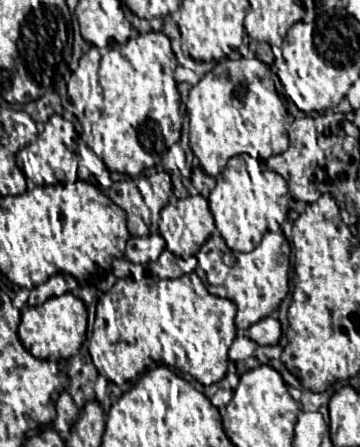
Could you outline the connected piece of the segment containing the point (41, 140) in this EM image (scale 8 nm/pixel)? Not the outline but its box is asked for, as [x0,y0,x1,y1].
[16,115,78,186]

